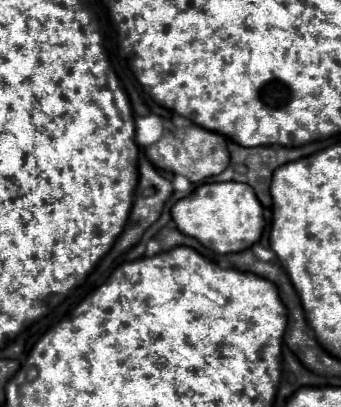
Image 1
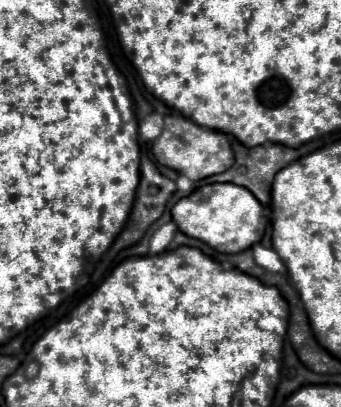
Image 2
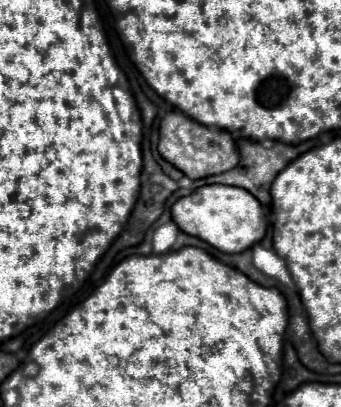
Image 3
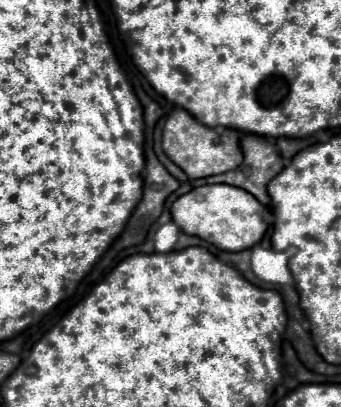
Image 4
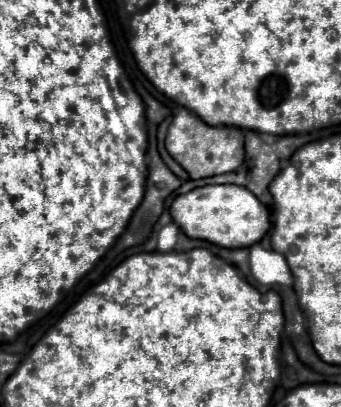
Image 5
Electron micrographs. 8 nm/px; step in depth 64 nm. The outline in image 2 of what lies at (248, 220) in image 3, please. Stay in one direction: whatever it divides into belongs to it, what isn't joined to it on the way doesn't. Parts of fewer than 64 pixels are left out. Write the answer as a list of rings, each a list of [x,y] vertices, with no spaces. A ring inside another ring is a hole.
[[[206,184],[196,188],[190,196],[176,202],[172,208],[172,220],[180,232],[206,242],[224,254],[248,250],[262,240],[266,228],[266,222],[262,222],[262,204],[248,188],[236,184]]]

